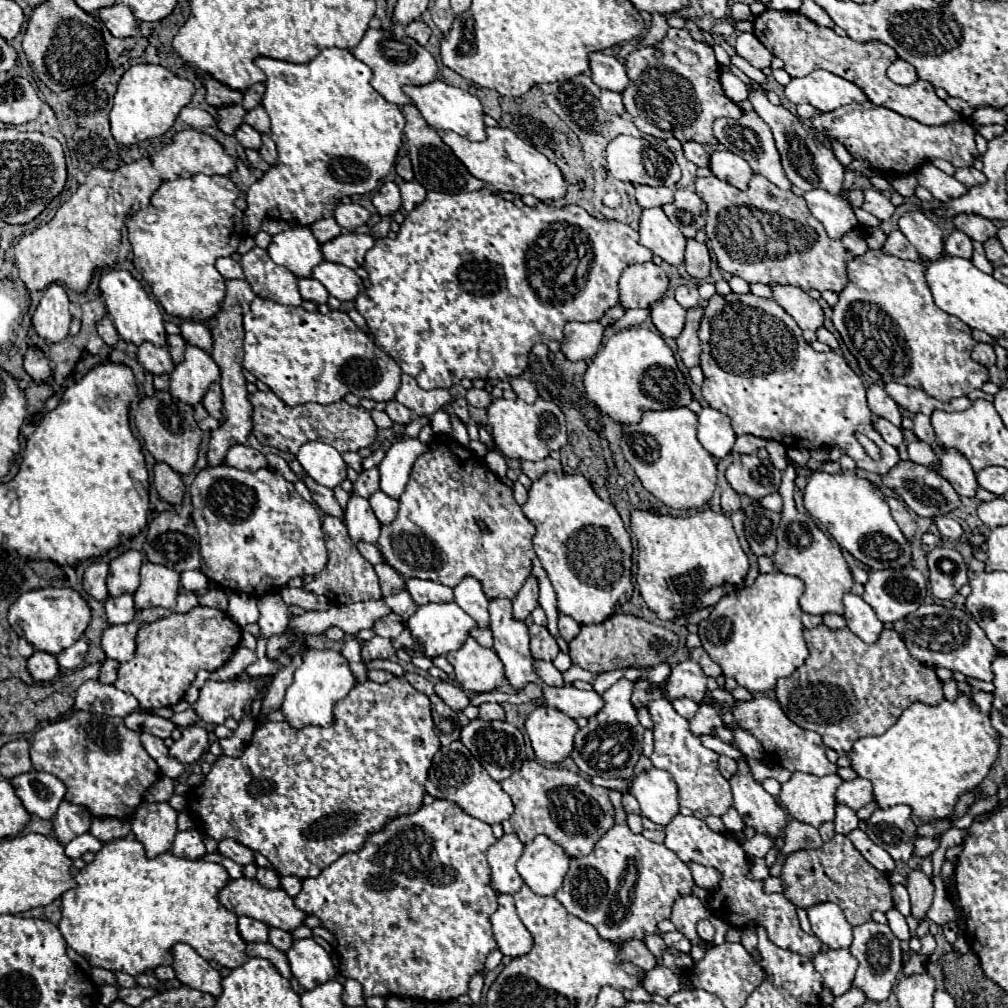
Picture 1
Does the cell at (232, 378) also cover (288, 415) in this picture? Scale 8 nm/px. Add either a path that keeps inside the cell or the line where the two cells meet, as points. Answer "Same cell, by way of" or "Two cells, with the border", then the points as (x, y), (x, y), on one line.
Two cells, with the border (250, 395), (249, 400), (253, 405), (252, 433)

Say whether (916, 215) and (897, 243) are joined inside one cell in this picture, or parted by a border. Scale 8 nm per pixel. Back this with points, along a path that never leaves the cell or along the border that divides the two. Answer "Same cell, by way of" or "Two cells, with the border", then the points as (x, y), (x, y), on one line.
Two cells, with the border (899, 230), (915, 247), (915, 250), (919, 252), (923, 261)

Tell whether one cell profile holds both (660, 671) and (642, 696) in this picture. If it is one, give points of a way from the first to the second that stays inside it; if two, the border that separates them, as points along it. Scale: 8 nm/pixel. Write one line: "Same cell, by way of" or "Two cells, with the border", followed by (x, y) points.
Two cells, with the border (644, 675), (648, 677), (648, 679), (652, 683), (655, 683), (656, 685), (660, 683), (663, 684)

